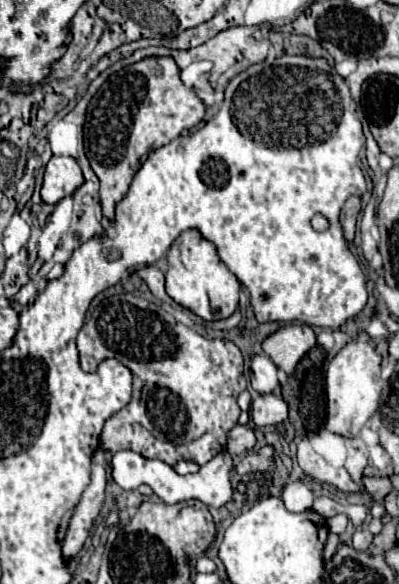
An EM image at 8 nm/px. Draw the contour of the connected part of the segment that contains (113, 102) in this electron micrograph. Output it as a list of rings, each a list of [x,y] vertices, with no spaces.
[[[146,57],[112,73],[92,97],[84,123],[84,149],[100,179],[100,203],[106,219],[114,219],[116,203],[126,195],[144,159],[180,133],[198,125],[206,105],[180,79],[180,67],[170,57]]]

